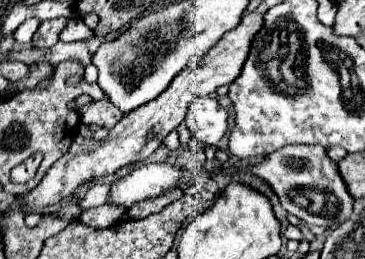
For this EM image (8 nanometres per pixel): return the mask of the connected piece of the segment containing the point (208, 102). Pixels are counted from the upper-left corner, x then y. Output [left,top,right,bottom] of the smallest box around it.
[185,97,227,145]

